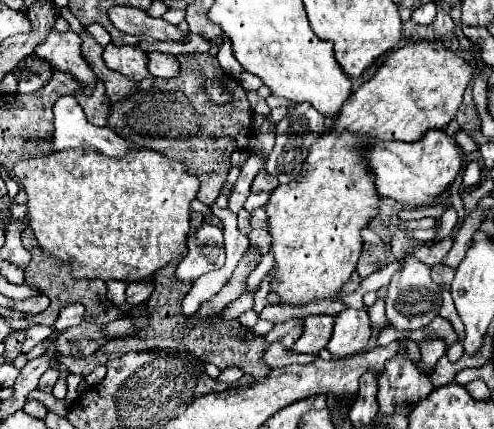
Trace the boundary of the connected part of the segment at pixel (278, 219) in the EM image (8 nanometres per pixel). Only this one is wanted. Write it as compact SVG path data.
M422 40L416 44L402 46L394 50L386 62L378 68L376 76L364 82L342 106L340 116L332 124L326 138L312 144L306 164L298 180L290 184L280 184L272 190L268 204L264 206L270 226L270 252L274 256L274 274L270 276L270 292L280 298L286 306L306 306L316 300L336 300L342 284L350 278L356 268L356 260L362 250L360 230L376 216L378 192L374 180L364 164L362 148L376 140L406 140L414 142L426 134L430 128L444 128L454 120L462 94L474 76L474 68L460 58L454 50L446 48L442 42Z

